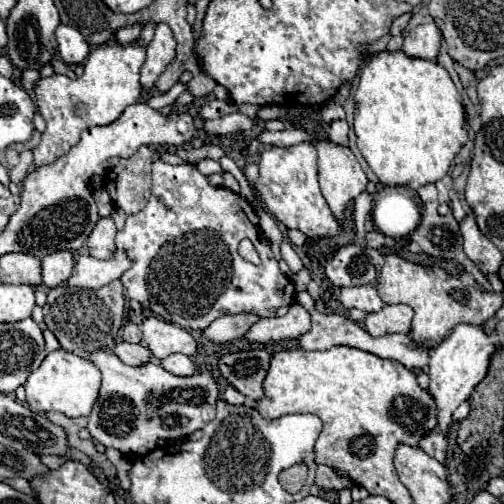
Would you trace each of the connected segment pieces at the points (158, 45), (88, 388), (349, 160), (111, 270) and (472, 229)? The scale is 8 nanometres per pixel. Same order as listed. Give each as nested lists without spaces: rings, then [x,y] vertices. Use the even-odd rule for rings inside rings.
[[[158,24],[154,40],[148,44],[148,58],[142,68],[140,82],[144,88],[152,88],[156,78],[176,60],[176,38],[168,24]]]
[[[58,348],[54,352],[50,352],[42,364],[28,376],[26,384],[26,404],[30,406],[32,412],[62,412],[68,418],[78,418],[78,416],[88,416],[92,410],[92,404],[98,398],[98,390],[100,390],[100,370],[72,354],[66,352],[64,348]]]
[[[316,140],[318,180],[332,214],[340,220],[350,200],[366,190],[366,174],[348,146],[332,140]]]
[[[116,250],[108,260],[98,260],[82,254],[74,266],[72,276],[68,278],[68,284],[82,288],[100,288],[112,280],[118,280],[128,270],[128,266],[132,266],[132,260],[128,254],[124,254],[124,250]]]
[[[472,212],[460,222],[460,234],[464,238],[464,252],[466,256],[484,272],[496,274],[502,264],[502,252],[480,232],[476,218]]]

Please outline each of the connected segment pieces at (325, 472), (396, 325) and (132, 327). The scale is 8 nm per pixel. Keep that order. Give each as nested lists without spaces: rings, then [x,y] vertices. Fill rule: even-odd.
[[[318,466],[318,470],[316,470],[316,486],[324,488],[324,490],[338,490],[340,492],[344,488],[352,488],[354,482],[348,476],[336,474],[328,466]]]
[[[386,304],[378,312],[370,312],[364,320],[364,328],[370,336],[386,336],[396,332],[408,332],[412,322],[412,308],[406,304]]]
[[[128,322],[124,328],[122,328],[122,338],[130,344],[140,344],[142,340],[142,334],[140,334],[140,328],[134,324],[134,322]]]

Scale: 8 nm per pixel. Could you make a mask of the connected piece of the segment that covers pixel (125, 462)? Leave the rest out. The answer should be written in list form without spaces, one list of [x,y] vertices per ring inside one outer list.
[[[108,448],[106,452],[106,458],[114,464],[114,468],[116,468],[116,472],[118,472],[118,480],[120,480],[120,488],[124,490],[124,492],[128,492],[130,490],[130,478],[128,478],[128,470],[130,470],[130,460],[124,456],[124,454],[120,454],[118,450],[112,450],[112,448]]]

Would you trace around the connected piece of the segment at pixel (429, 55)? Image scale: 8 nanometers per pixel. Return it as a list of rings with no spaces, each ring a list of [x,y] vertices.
[[[434,22],[416,26],[404,36],[402,52],[410,58],[424,58],[424,60],[436,60],[440,50],[440,30]]]

